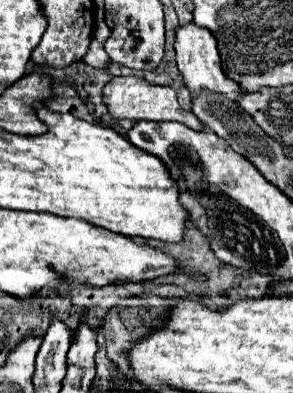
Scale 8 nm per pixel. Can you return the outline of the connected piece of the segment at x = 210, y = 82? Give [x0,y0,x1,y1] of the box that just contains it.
[174,22,238,98]

